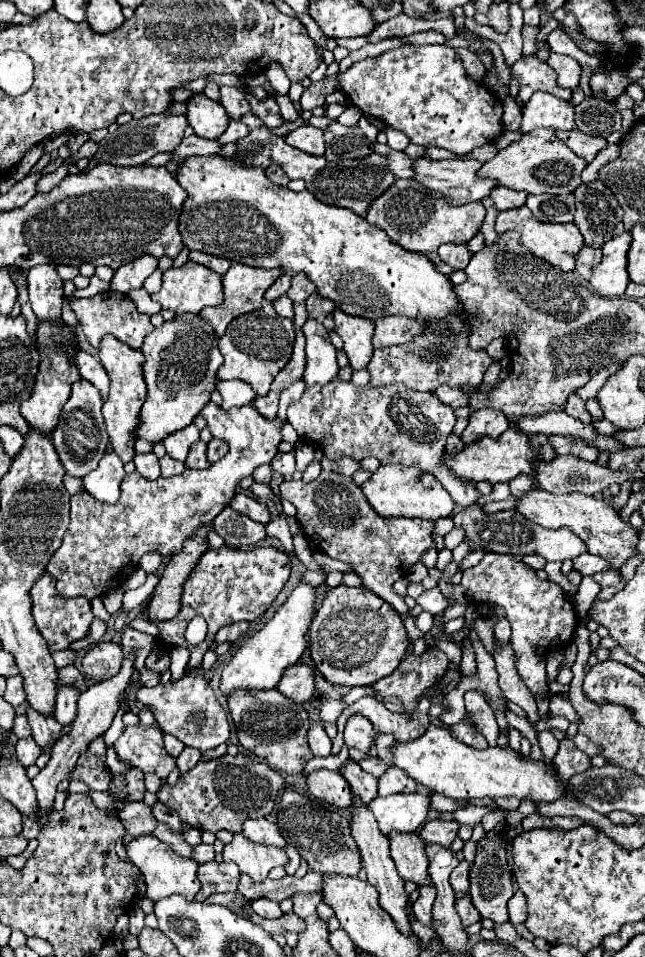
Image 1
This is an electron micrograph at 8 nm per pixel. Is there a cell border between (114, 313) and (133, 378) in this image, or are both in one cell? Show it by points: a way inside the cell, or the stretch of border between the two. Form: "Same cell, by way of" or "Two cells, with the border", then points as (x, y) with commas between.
Two cells, with the border (97, 348), (100, 346), (100, 341), (104, 338), (104, 335), (110, 334), (117, 337), (122, 343), (132, 347), (132, 349), (141, 350)

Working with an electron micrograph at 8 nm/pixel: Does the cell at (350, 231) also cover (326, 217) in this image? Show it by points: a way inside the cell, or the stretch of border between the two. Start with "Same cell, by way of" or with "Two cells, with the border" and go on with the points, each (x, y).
Same cell, by way of (338, 220)

